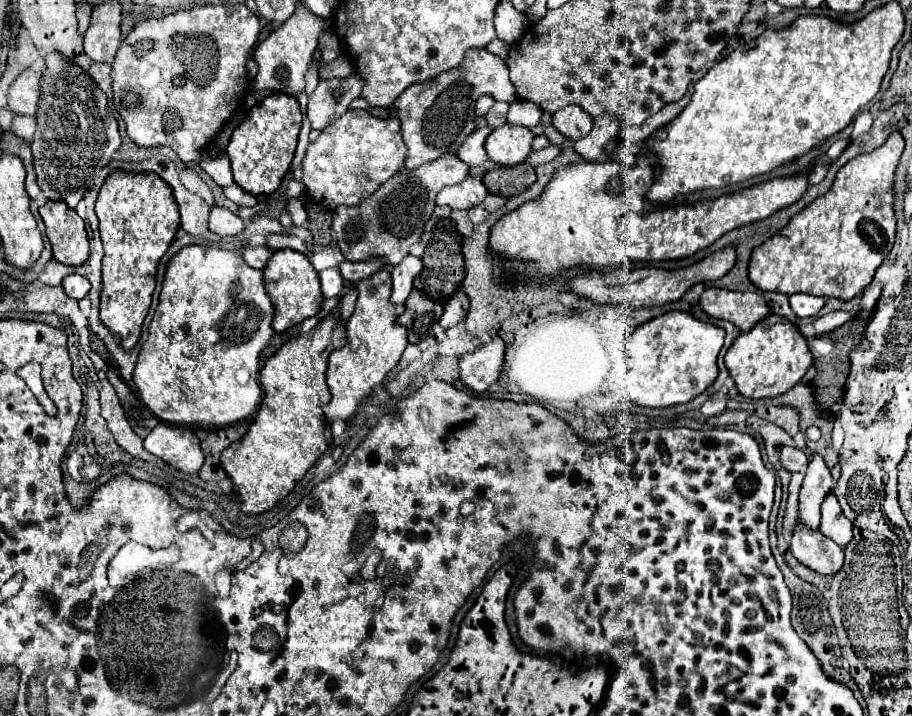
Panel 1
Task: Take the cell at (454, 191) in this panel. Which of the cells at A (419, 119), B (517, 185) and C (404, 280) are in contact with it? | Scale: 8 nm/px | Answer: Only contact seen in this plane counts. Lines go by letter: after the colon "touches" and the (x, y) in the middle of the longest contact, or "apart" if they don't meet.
A: apart
B: touches (485, 185)
C: apart

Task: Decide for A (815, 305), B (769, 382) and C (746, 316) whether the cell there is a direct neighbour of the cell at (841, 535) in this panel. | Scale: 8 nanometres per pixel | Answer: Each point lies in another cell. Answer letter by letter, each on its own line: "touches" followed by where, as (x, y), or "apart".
A: apart
B: apart
C: apart

